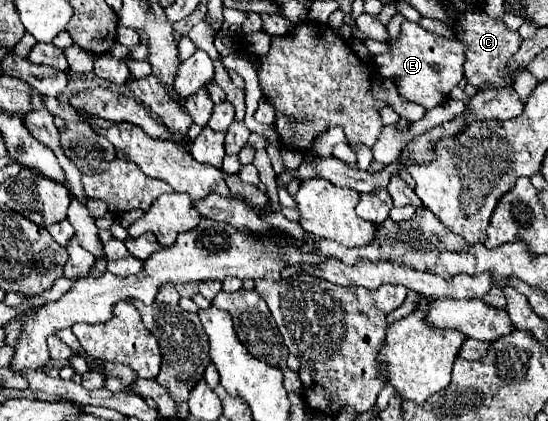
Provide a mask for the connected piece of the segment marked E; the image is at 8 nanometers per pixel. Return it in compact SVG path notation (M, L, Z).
M403 20L401 34L395 42L391 42L391 52L375 56L375 64L381 76L397 82L397 90L401 98L409 102L421 104L425 110L443 104L449 98L451 88L459 84L463 78L463 62L465 62L465 44L457 38L437 36L433 32L423 30L419 24Z

